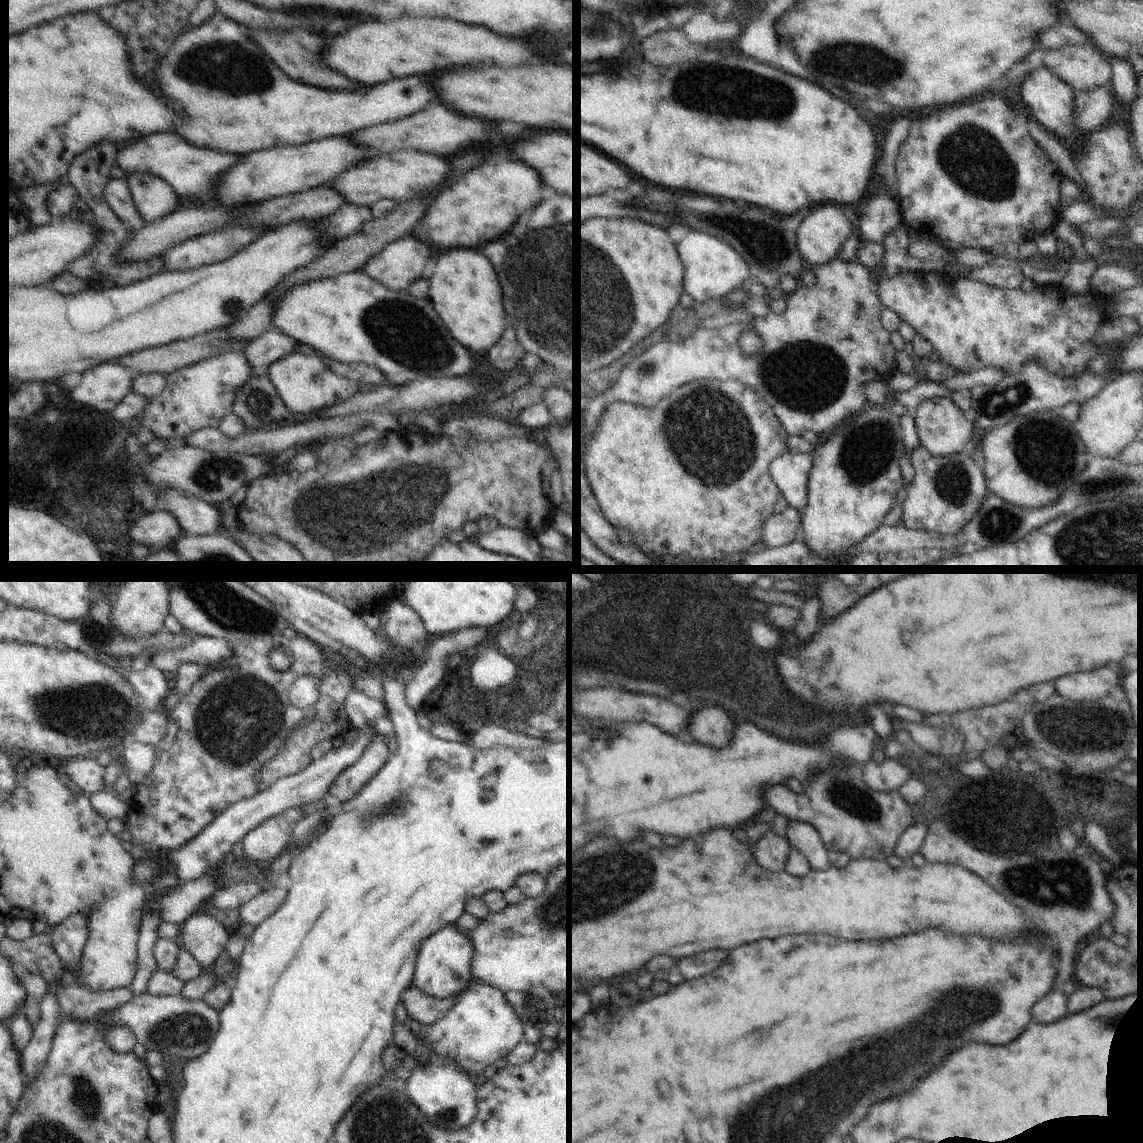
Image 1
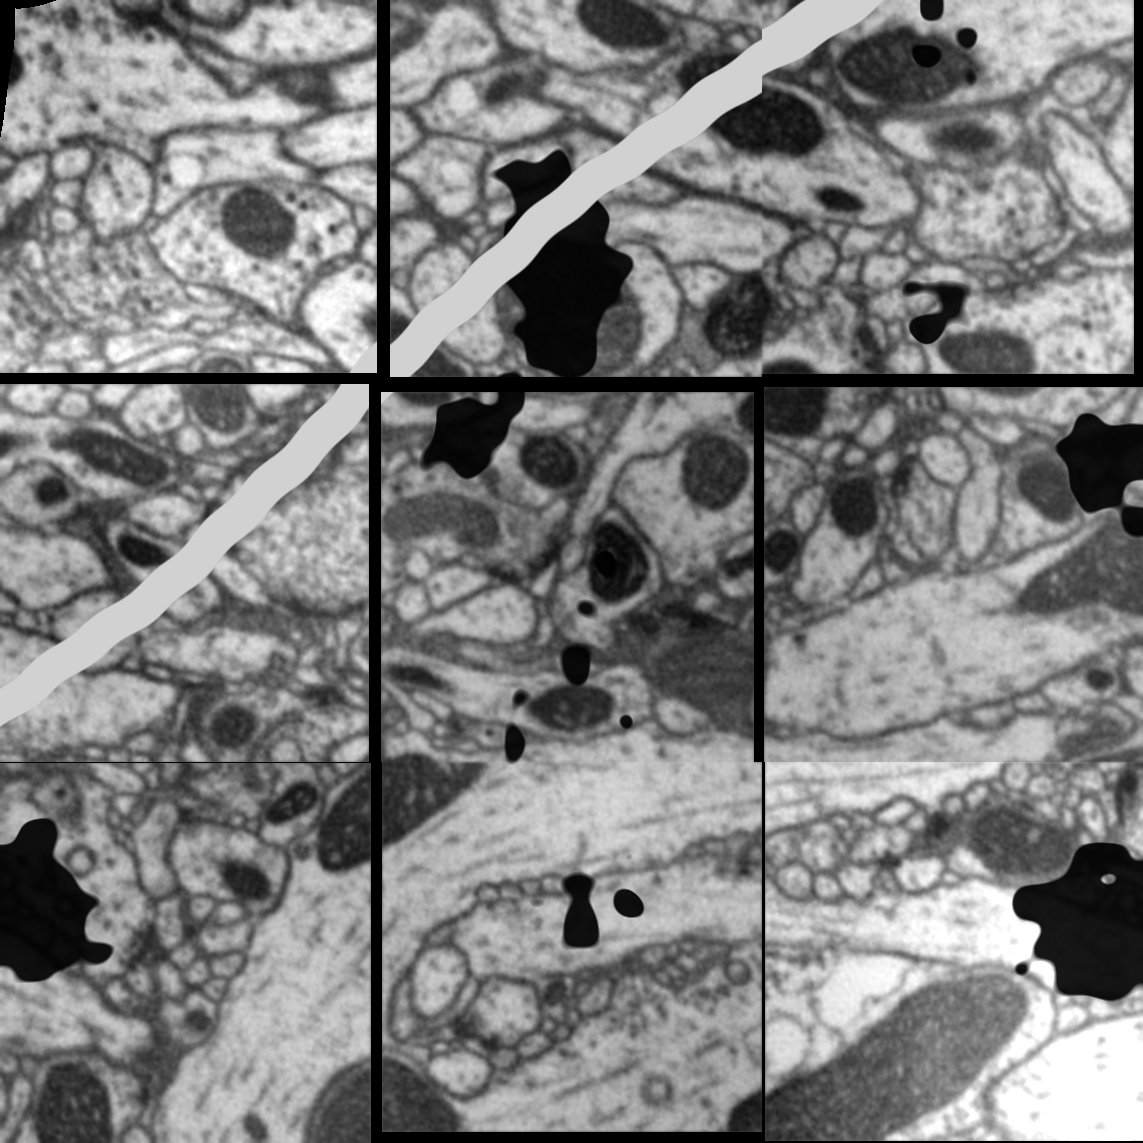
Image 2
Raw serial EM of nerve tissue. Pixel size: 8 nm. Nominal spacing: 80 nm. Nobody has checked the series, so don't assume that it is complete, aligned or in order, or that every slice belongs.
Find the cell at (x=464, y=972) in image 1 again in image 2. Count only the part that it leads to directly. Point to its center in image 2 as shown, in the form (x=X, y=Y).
(x=435, y=981)

